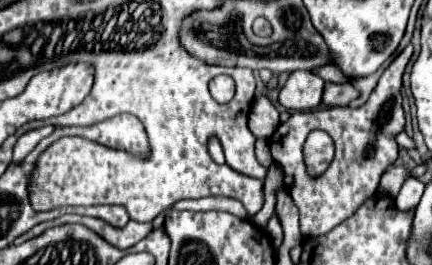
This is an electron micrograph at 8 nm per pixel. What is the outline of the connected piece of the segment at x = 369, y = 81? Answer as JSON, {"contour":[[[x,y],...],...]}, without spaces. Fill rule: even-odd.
{"contour":[[[380,73],[370,75],[370,77],[364,77],[364,79],[354,79],[354,87],[358,89],[359,96],[350,102],[349,106],[351,108],[358,108],[366,103],[368,97],[370,97],[370,93],[374,91],[374,87],[378,83],[378,77],[380,77]]]}

